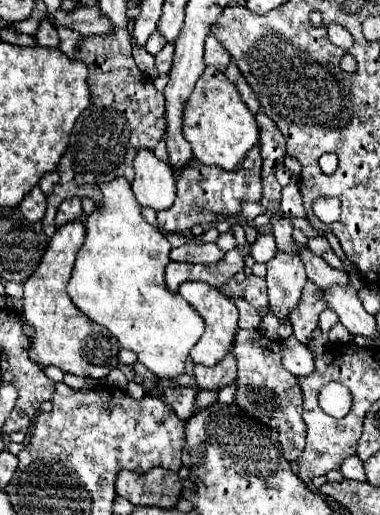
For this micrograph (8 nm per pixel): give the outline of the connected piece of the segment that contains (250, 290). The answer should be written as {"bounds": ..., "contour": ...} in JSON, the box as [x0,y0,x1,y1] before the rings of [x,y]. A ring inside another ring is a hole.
{"bounds":[219,276,267,316],"contour":[[[247,276],[243,282],[235,282],[229,280],[225,286],[219,288],[227,298],[231,296],[241,296],[247,302],[251,302],[261,316],[265,316],[267,312],[267,290],[265,290],[265,280],[257,278],[257,276]]]}

